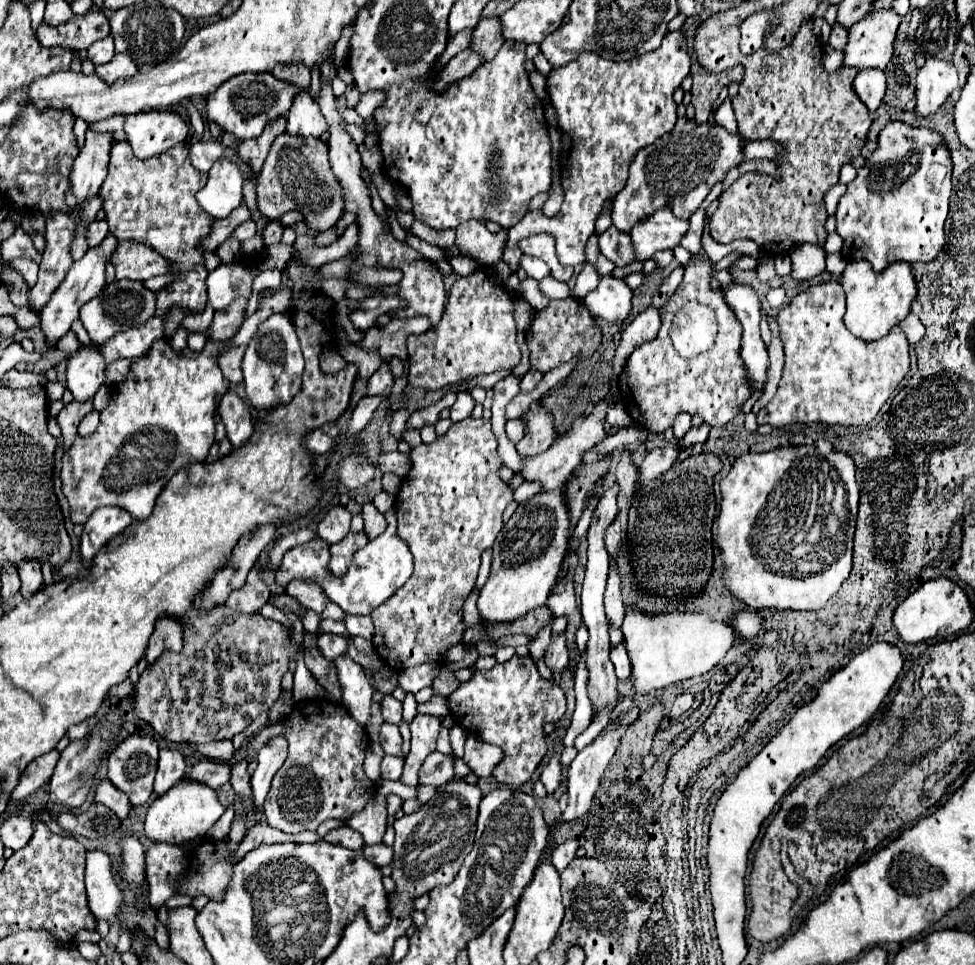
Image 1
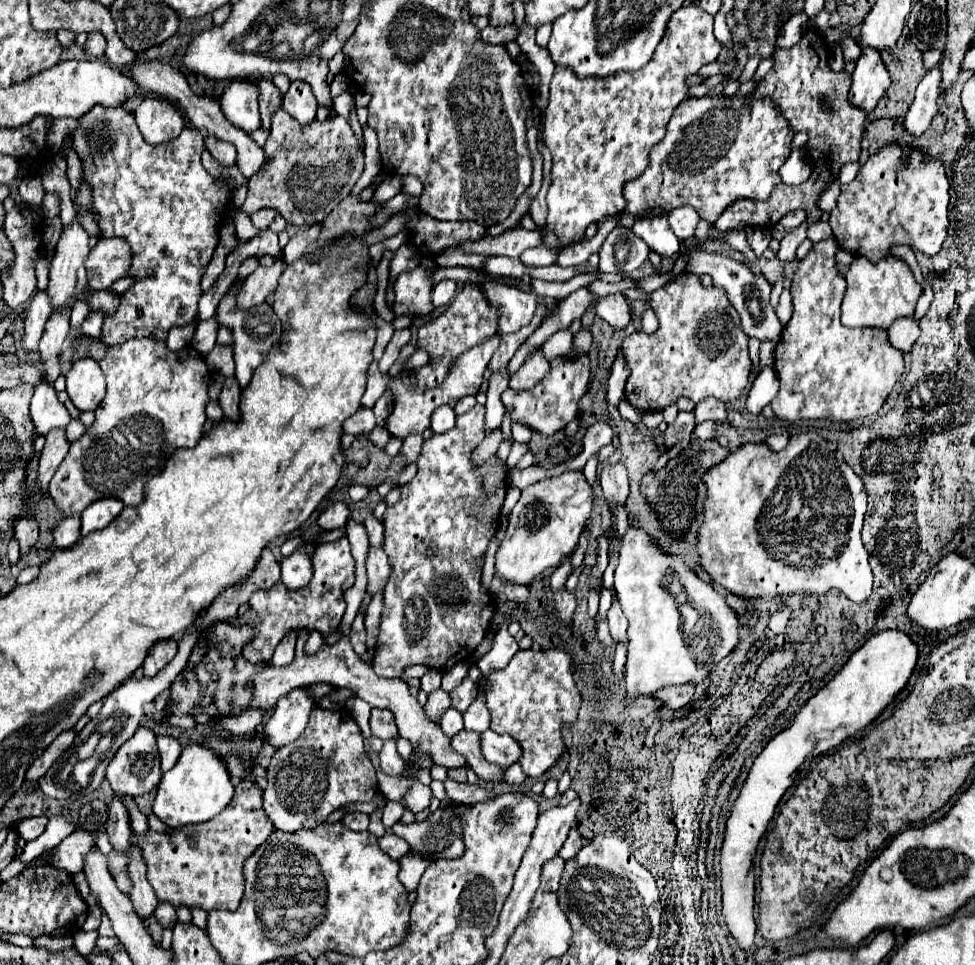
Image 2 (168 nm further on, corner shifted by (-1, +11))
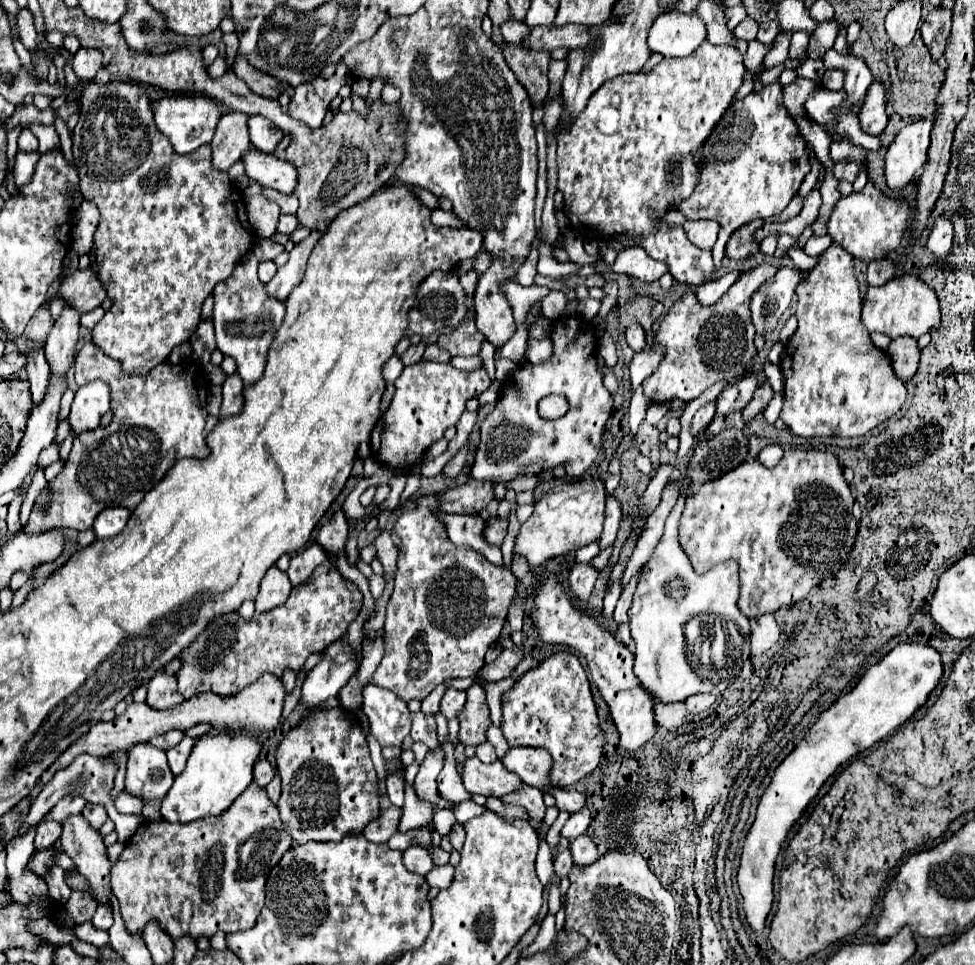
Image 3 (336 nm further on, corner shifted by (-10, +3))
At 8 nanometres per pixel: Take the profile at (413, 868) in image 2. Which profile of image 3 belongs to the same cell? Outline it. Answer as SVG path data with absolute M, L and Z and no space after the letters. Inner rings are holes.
M450 863L446 865L440 865L440 867L432 867L430 873L424 875L424 879L428 879L430 887L438 887L438 889L444 889L450 885L452 881L452 875L454 875L454 867Z

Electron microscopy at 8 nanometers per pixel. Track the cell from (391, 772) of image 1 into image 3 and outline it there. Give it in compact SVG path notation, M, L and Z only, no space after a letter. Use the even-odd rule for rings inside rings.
M398 771L394 775L388 775L386 791L388 791L388 797L390 797L392 805L402 807L402 803L404 803L404 773L402 771Z

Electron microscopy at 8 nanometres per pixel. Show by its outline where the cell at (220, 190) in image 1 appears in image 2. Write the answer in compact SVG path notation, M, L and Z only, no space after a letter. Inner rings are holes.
M213 135L205 137L205 149L213 155L213 159L217 159L221 165L235 165L235 147L227 141L221 141Z

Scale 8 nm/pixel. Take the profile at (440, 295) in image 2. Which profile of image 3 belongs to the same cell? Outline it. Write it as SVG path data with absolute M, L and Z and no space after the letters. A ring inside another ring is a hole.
M468 271L466 275L460 277L460 283L464 285L464 291L466 291L466 297L468 297L468 305L472 303L472 295L474 295L474 291L476 291L476 281L478 281L476 271Z

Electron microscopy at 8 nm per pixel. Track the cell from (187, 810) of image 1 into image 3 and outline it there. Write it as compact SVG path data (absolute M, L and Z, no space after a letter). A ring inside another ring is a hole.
M204 735L196 741L186 769L174 777L170 793L162 801L162 817L168 823L190 823L224 813L252 783L252 765L260 753L260 741L252 735Z

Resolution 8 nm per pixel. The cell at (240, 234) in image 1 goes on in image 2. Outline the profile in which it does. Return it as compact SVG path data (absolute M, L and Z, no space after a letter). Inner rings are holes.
M261 209L261 211L255 211L253 215L251 215L251 221L253 221L253 225L257 227L257 229L267 229L269 227L269 223L275 219L275 209Z

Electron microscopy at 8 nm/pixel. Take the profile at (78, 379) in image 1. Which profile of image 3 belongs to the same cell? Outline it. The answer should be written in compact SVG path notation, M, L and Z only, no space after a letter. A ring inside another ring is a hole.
M90 381L82 385L72 401L70 409L70 427L76 433L96 429L102 415L110 411L110 389L104 381Z

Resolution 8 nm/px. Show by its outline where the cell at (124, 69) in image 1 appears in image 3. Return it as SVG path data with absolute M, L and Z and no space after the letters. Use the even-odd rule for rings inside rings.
M250 149L246 153L246 175L252 181L258 181L264 187L272 187L280 193L292 193L296 187L296 167L288 161L278 159L276 155L260 153L258 149Z

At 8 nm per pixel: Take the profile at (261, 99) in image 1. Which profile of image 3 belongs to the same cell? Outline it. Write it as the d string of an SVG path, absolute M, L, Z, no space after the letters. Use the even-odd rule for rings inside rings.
M260 115L248 117L248 131L250 131L252 145L264 153L274 153L278 141L282 139L282 131Z

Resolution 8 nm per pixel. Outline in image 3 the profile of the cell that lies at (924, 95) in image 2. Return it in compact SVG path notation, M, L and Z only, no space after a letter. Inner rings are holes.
M918 119L900 129L890 143L886 153L886 183L892 189L904 187L922 173L928 161L932 125L934 119Z

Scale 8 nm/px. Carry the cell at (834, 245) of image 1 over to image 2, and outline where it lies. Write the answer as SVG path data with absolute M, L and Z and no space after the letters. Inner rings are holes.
M817 221L817 223L811 223L809 225L809 231L807 231L807 239L809 241L823 241L827 237L831 237L831 227L829 223L823 223L823 221Z

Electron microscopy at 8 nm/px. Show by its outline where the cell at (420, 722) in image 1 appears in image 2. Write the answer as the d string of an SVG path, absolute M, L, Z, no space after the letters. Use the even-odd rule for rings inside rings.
M437 689L433 693L427 695L427 705L425 705L425 713L429 719L433 721L439 721L441 715L451 707L451 697L447 691L443 689Z

